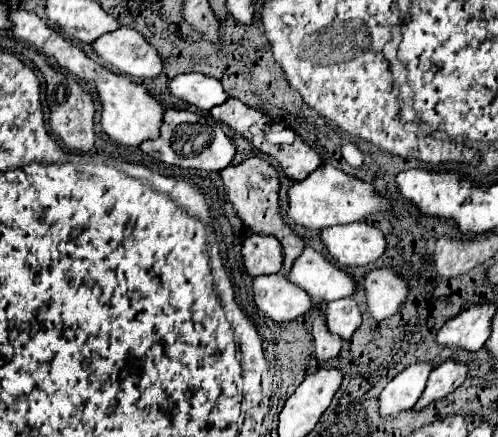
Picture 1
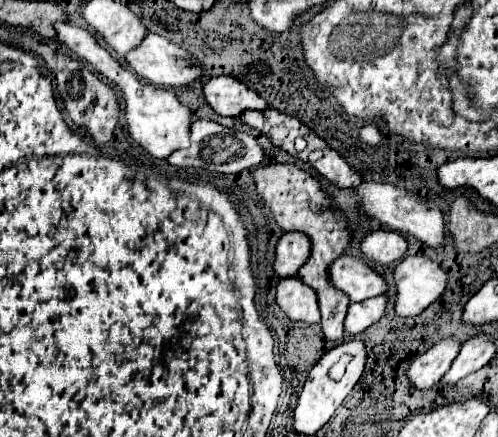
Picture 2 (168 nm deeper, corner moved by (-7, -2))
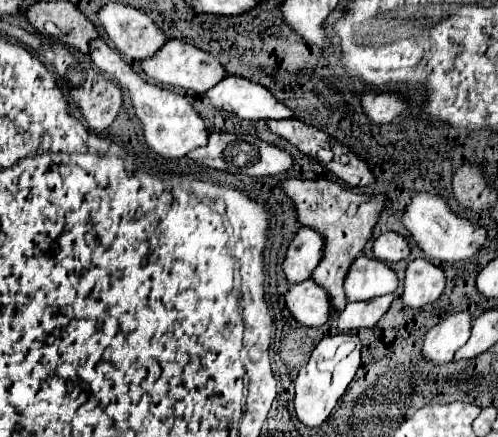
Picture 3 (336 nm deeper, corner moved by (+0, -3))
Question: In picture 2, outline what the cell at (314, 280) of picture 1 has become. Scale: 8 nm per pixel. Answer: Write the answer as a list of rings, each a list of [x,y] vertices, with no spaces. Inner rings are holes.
[[[348,254],[340,256],[330,266],[330,278],[332,284],[350,298],[350,302],[362,302],[388,290],[388,284],[380,272],[376,272],[362,258],[354,258]]]

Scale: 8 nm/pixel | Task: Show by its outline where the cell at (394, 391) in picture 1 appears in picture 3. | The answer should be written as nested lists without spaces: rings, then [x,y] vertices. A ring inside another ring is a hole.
[[[457,313],[435,325],[423,341],[421,355],[433,365],[445,365],[453,359],[455,351],[463,347],[471,333],[471,317],[467,313]]]

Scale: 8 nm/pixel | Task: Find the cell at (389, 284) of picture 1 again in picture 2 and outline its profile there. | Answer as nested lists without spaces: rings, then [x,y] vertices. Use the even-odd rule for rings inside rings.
[[[408,256],[396,270],[398,298],[396,314],[398,316],[416,316],[432,302],[436,302],[446,290],[446,272],[438,262],[428,256]]]

